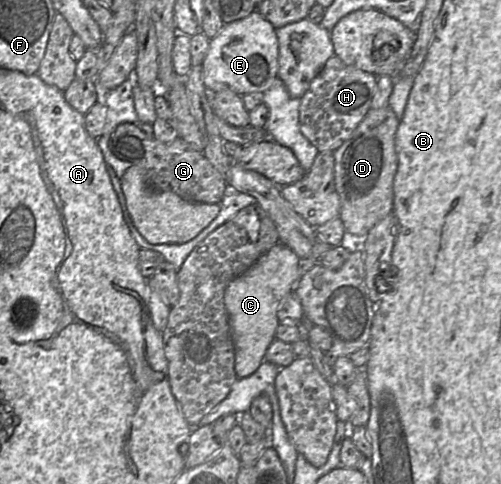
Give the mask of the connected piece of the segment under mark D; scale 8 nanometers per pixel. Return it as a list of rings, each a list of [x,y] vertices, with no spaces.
[[[389,106],[370,108],[351,137],[333,152],[334,181],[341,202],[340,218],[348,237],[367,237],[371,228],[393,212],[393,182],[398,169],[395,136],[399,123]]]

